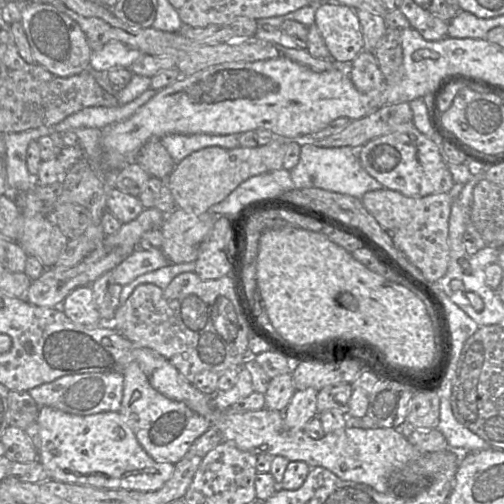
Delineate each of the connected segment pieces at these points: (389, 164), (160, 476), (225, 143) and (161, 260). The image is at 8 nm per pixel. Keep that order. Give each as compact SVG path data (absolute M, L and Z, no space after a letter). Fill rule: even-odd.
M413 122L367 142L357 151L361 166L370 176L383 188L400 192L404 196L422 198L432 194L448 193L455 188L439 141L434 141L419 132Z
M41 407L36 423L39 426L40 436L37 461L46 470L48 479L98 489L154 492L159 490L173 474L175 464L157 462L150 457L119 412L77 416L51 407Z
M168 134L159 139L176 163L203 148L217 146L225 149L240 147L239 134Z
M136 249L112 270L112 278L115 284L125 286L141 275L169 265L160 249Z

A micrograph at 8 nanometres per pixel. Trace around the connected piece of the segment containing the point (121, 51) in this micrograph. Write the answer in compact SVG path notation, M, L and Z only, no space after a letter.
M118 41L106 43L100 50L92 51L89 70L108 71L113 67L129 68L143 54Z

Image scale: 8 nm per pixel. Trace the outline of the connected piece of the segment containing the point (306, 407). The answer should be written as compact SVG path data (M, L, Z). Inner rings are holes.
M306 388L303 390L296 390L282 415L286 428L296 431L302 431L305 424L316 417L317 411L317 390L313 388Z

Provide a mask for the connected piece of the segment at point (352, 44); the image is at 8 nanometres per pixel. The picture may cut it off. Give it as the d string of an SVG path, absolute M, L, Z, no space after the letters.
M324 1L317 6L315 26L336 64L351 64L363 51L363 34L353 8Z

